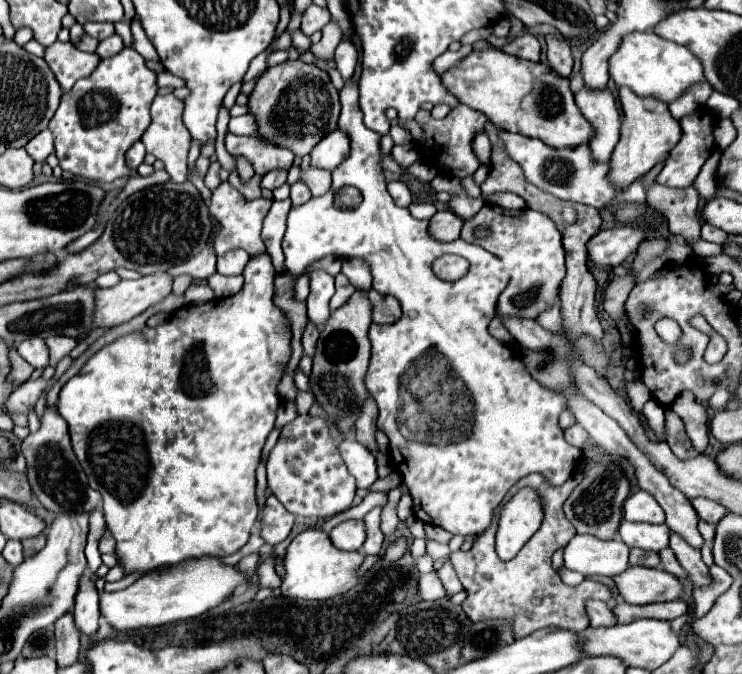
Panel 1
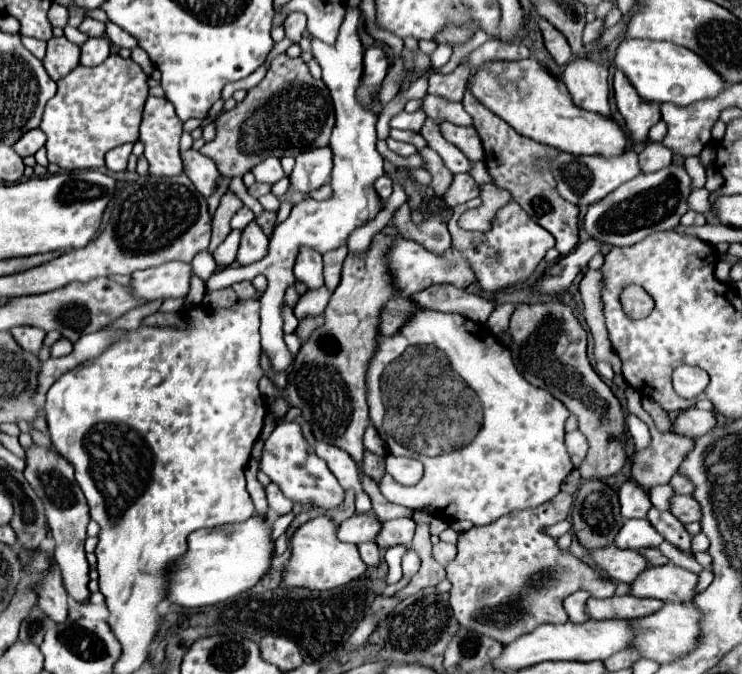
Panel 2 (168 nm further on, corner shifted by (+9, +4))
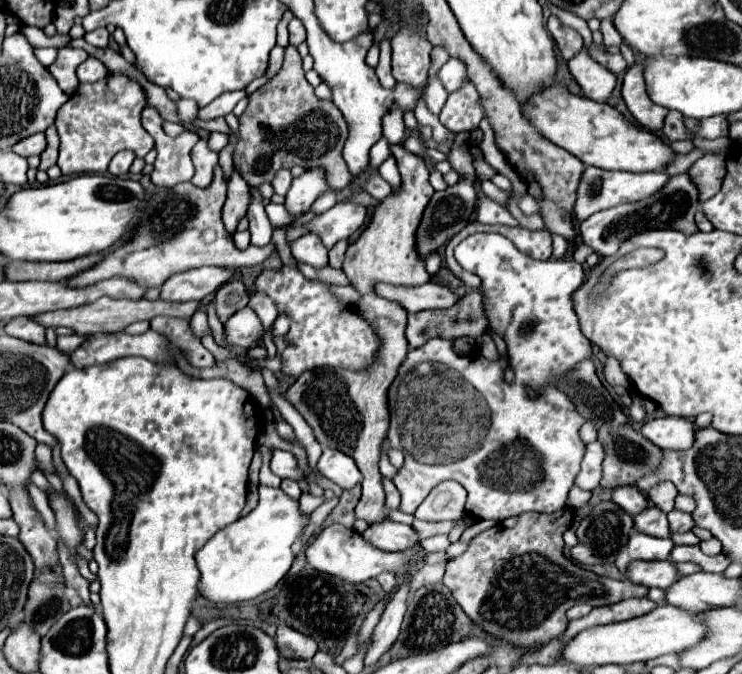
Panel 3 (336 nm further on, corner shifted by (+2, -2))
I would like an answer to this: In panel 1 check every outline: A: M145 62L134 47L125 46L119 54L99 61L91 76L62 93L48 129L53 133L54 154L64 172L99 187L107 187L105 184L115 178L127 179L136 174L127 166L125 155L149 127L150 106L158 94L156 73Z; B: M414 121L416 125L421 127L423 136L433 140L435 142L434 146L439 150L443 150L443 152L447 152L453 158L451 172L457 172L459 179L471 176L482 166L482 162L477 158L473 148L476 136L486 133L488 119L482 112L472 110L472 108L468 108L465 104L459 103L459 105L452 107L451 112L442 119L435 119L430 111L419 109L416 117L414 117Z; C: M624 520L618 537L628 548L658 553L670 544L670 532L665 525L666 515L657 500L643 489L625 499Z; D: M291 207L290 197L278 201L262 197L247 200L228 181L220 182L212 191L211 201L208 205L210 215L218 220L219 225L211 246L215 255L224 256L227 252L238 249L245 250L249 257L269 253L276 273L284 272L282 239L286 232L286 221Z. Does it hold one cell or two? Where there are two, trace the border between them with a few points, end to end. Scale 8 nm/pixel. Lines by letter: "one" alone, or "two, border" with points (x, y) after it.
A: one
B: one
C: two, border (624, 519), (655, 524), (664, 523)
D: two, border (273, 201), (264, 217), (260, 231), (260, 237), (266, 252)

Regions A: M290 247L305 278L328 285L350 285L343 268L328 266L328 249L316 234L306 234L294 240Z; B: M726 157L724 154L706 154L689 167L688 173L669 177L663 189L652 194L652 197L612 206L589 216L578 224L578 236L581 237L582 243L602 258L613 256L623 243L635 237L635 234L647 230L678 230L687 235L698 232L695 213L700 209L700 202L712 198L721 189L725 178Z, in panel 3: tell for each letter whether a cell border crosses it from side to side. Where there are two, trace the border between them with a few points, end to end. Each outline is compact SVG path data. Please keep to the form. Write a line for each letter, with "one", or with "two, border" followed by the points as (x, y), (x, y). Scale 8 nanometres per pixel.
A: two, border (298, 262), (304, 262), (317, 268), (327, 265)
B: two, border (688, 172), (689, 178), (696, 186), (700, 201)

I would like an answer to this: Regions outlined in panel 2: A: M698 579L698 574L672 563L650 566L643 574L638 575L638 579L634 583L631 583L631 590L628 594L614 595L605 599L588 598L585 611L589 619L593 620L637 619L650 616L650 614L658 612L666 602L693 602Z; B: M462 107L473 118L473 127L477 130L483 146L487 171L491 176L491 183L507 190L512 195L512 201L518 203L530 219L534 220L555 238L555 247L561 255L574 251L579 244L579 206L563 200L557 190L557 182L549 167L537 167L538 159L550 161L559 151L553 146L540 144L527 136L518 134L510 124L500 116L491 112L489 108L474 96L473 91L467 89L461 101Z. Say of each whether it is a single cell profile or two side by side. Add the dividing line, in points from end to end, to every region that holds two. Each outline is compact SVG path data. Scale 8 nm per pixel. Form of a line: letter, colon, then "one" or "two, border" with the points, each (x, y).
A: two, border (628, 593), (640, 597), (661, 599), (665, 602)
B: one

